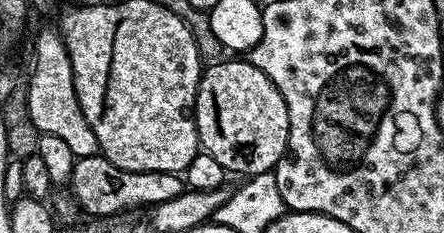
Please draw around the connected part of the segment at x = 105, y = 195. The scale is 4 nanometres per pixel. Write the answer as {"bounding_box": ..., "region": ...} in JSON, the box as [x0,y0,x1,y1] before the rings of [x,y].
{"bounding_box":[70,154,186,215],"region":[[[95,154],[76,159],[70,189],[71,197],[76,199],[85,215],[120,214],[123,210],[134,209],[135,206],[151,208],[166,200],[174,200],[174,196],[184,193],[186,182],[180,174],[123,170],[110,164],[108,158]]]}

